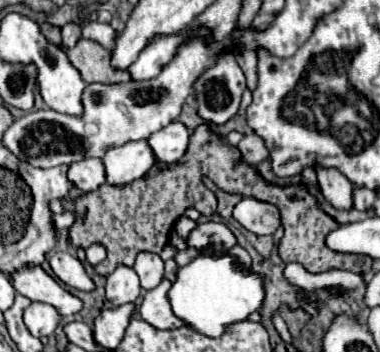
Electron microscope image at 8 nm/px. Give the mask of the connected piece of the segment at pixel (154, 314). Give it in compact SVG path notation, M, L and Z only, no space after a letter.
M163 279L155 289L145 293L143 303L139 307L141 317L157 329L175 329L183 325L183 321L173 313L169 297L167 297L171 285L173 283L169 279Z

